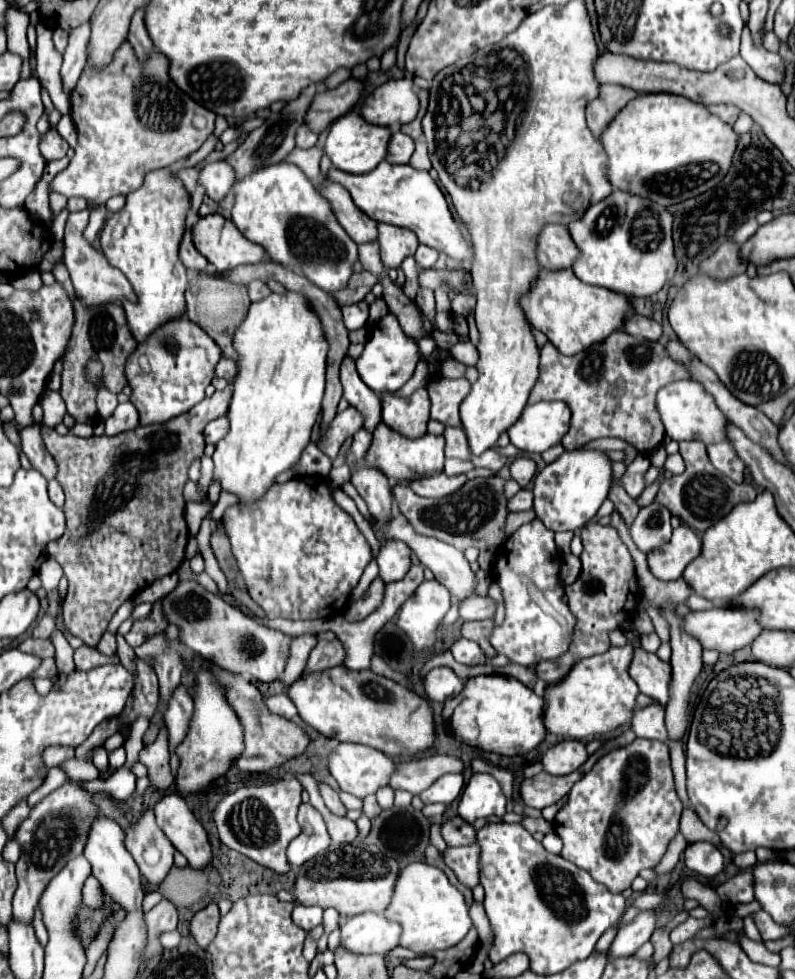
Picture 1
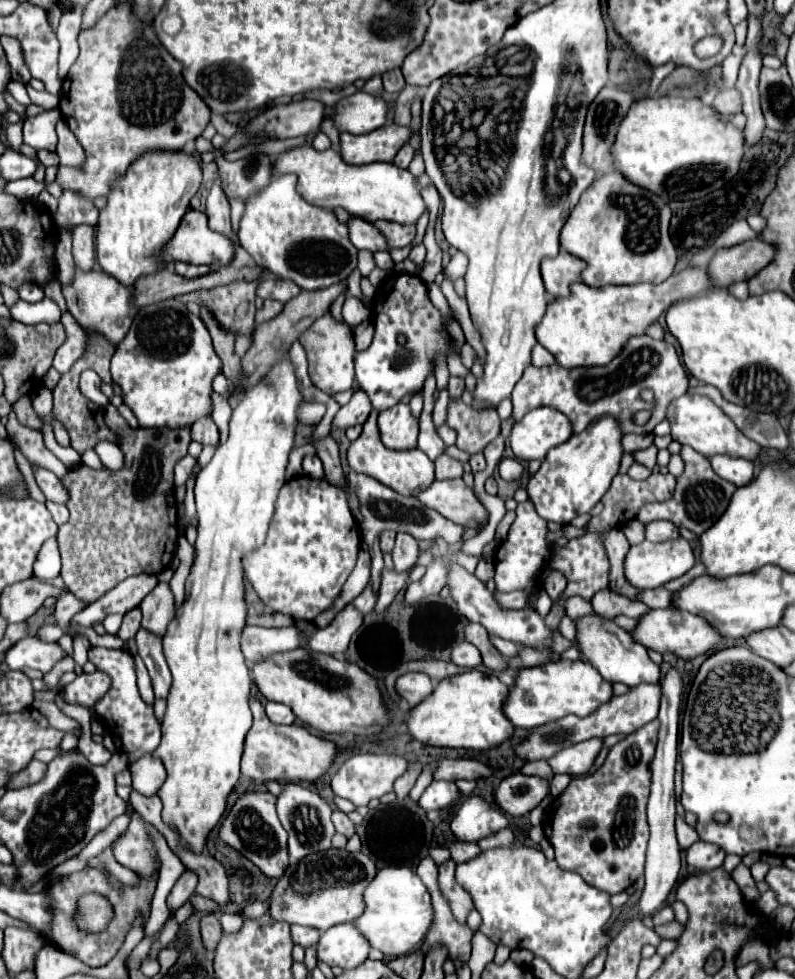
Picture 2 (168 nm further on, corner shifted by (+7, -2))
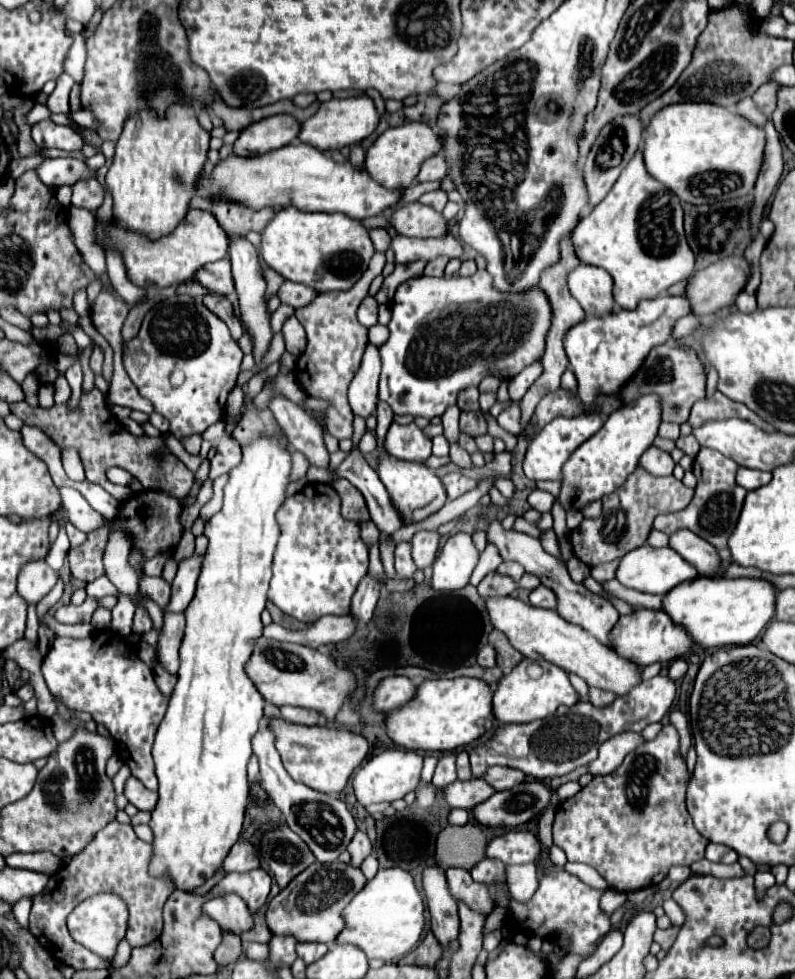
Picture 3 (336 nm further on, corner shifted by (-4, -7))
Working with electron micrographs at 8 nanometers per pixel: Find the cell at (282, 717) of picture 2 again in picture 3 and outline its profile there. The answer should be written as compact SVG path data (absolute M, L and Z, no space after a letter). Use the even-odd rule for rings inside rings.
M280 707L280 717L288 723L296 723L296 725L320 725L322 717L310 709L302 709L302 707Z

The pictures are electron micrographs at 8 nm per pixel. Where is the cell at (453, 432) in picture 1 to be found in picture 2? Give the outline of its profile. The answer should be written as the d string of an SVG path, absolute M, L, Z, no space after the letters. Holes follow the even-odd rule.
M439 456L435 460L435 480L447 480L447 478L461 478L463 476L463 466L461 462L449 458L449 456Z

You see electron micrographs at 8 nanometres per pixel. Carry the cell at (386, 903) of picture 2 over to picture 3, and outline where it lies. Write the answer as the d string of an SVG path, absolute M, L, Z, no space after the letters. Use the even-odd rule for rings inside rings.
M398 867L380 869L374 879L366 883L362 893L358 893L346 907L346 929L336 941L358 945L368 955L368 959L400 959L416 949L416 945L422 941L426 925L424 909L426 901L422 899L422 893L408 871Z

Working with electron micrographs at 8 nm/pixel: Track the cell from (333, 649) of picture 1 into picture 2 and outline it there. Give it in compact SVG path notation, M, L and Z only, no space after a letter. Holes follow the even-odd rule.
M347 604L333 620L331 624L327 624L325 628L319 628L307 642L307 650L311 652L323 652L323 654L331 654L331 656L341 656L347 646L351 636L355 634L355 630L361 626L363 622L363 614L353 606Z

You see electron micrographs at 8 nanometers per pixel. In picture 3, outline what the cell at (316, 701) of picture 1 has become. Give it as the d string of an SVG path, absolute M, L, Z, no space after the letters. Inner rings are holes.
M260 637L254 643L254 651L246 665L246 673L250 673L250 679L254 681L256 689L272 705L278 705L278 707L292 705L292 707L314 709L328 721L336 719L342 705L350 699L350 695L358 687L356 677L350 669L338 667L328 655L322 655L318 649L310 649L304 645L278 643L266 637Z

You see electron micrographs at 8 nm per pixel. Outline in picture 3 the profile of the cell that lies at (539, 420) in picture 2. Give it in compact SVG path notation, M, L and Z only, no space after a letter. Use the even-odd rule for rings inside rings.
M590 413L586 417L556 417L544 429L540 429L534 439L530 439L526 457L524 457L524 475L532 481L560 479L562 465L566 463L566 459L574 453L578 445L582 445L590 435L594 435L602 425L604 425L604 419L590 417Z

